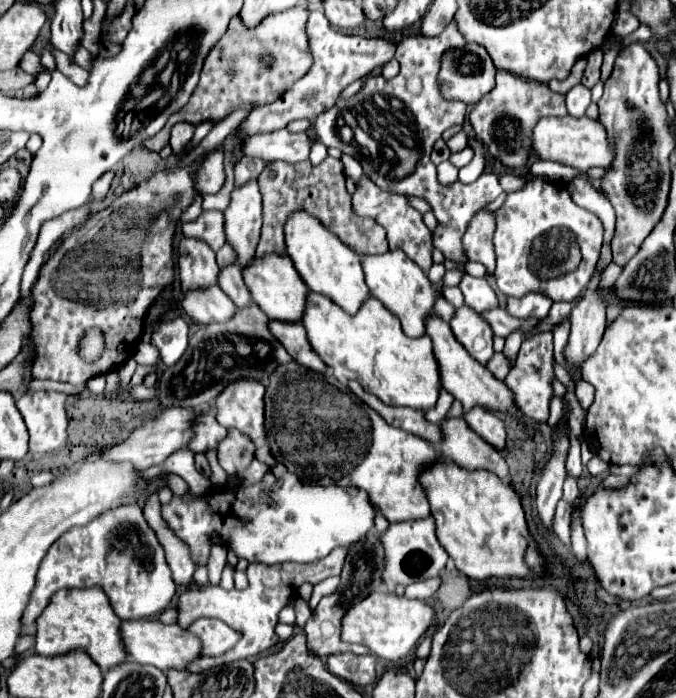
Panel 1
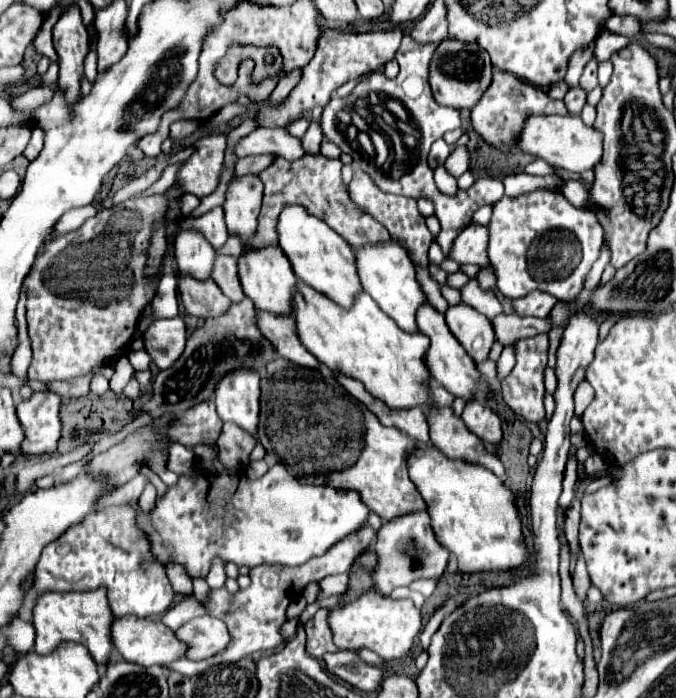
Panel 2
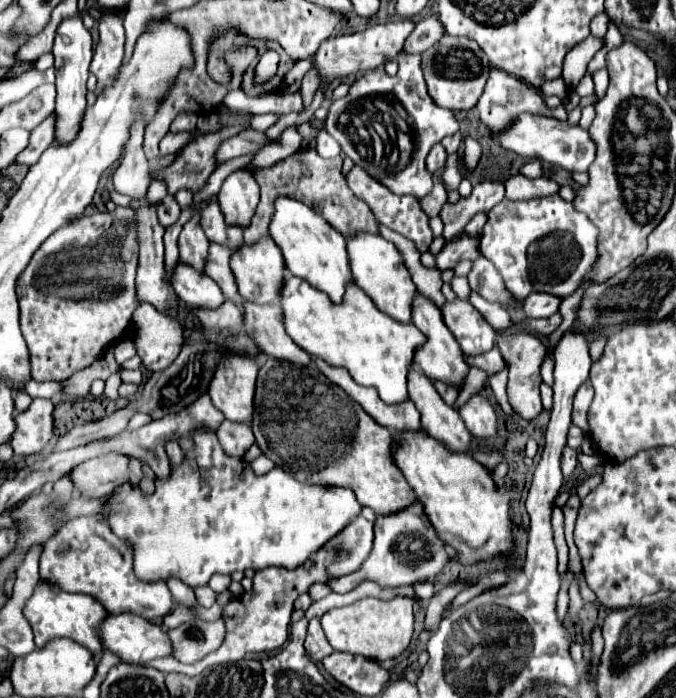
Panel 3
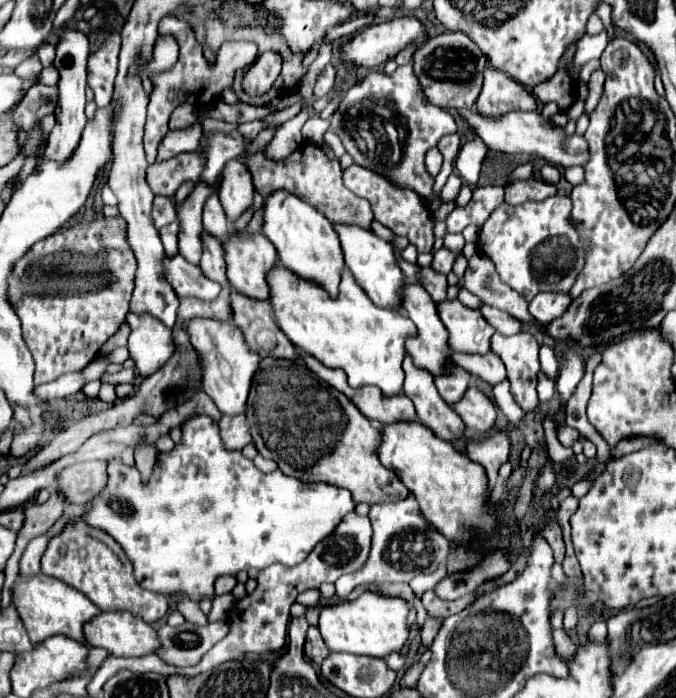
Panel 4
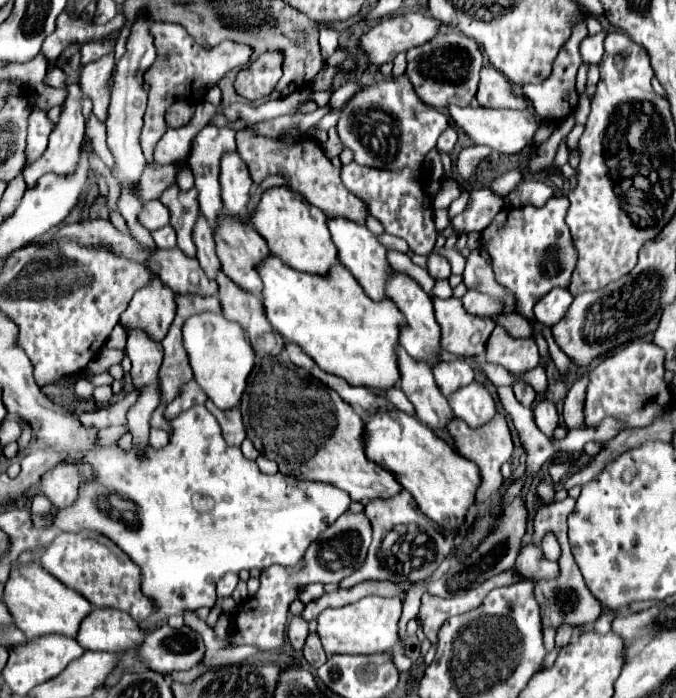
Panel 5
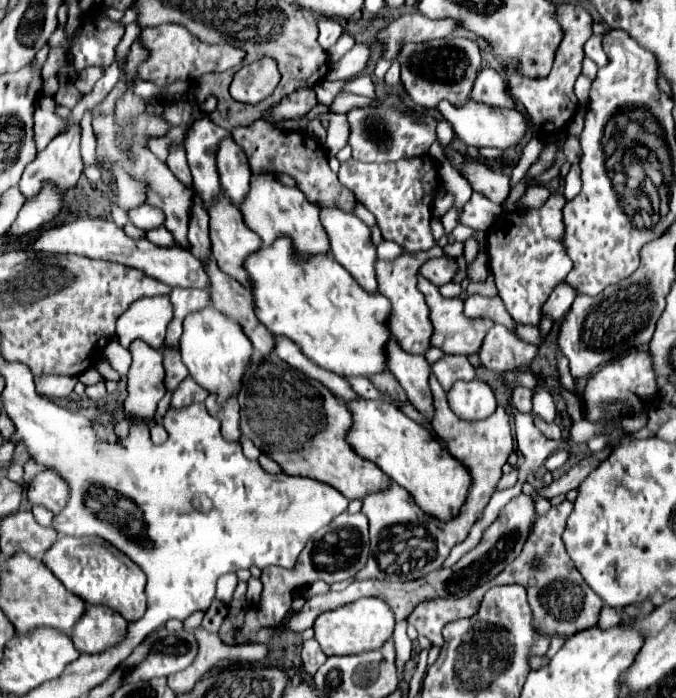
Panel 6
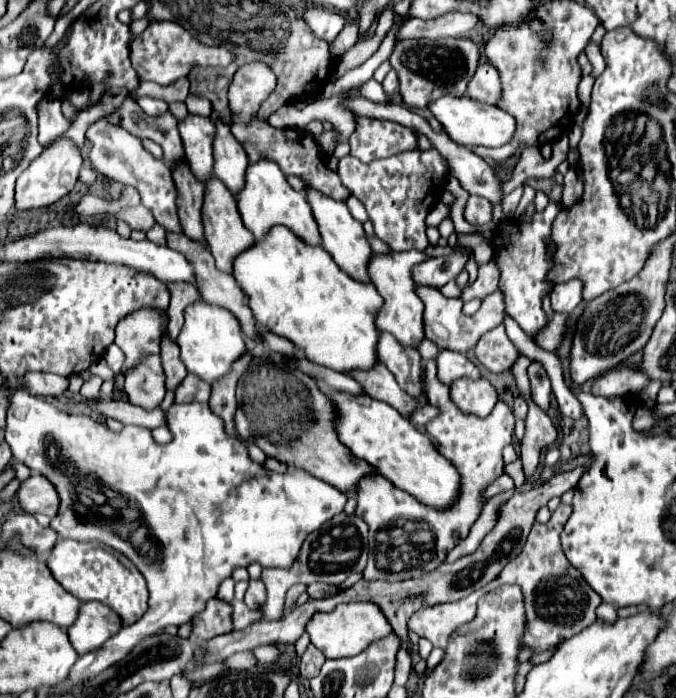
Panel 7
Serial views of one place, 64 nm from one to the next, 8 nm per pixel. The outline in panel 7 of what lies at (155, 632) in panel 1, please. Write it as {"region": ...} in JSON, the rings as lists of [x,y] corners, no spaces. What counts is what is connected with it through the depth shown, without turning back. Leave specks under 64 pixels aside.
{"region":[[[84,602],[76,622],[68,628],[68,638],[78,654],[86,654],[96,646],[102,646],[120,628],[122,624],[114,610],[102,602]]]}

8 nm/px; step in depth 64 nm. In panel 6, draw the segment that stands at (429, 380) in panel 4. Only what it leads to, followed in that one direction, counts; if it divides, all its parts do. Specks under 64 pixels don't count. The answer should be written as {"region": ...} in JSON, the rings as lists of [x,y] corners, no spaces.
{"region":[[[390,338],[388,340],[388,368],[404,388],[408,400],[416,410],[420,410],[428,420],[434,414],[432,394],[428,388],[430,366],[424,356],[408,354],[400,348],[400,344]]]}

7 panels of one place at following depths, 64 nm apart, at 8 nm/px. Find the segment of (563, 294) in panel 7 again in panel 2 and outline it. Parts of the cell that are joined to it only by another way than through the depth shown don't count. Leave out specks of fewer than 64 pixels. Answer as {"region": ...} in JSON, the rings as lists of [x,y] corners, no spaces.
{"region":[[[534,290],[532,294],[526,294],[524,298],[514,300],[514,310],[518,316],[534,316],[534,318],[548,318],[552,308],[556,306],[556,298],[552,294],[544,294],[540,290]]]}

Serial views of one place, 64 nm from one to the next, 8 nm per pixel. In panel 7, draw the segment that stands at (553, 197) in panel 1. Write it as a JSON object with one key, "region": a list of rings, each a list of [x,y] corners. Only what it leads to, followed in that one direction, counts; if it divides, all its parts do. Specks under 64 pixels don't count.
{"region":[[[550,202],[544,212],[536,212],[532,222],[520,222],[520,220],[510,220],[508,222],[508,232],[496,230],[494,238],[494,250],[498,258],[498,268],[500,268],[500,288],[504,292],[504,302],[506,302],[506,314],[512,316],[520,328],[534,338],[538,330],[546,326],[546,312],[542,310],[542,296],[552,290],[550,284],[546,284],[546,274],[552,268],[552,262],[546,258],[546,240],[550,238],[550,228],[554,218],[558,216],[560,206],[558,202]]]}

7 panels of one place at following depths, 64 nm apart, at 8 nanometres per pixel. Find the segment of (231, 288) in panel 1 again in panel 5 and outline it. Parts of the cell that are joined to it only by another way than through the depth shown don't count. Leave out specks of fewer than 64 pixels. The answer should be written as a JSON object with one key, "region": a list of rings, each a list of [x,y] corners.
{"region":[[[200,214],[200,218],[196,220],[196,230],[194,234],[194,242],[196,242],[196,258],[202,266],[202,270],[206,272],[208,278],[214,278],[216,272],[220,270],[220,262],[214,250],[214,236],[212,236],[212,228],[208,226],[208,220],[204,218],[204,214]]]}

